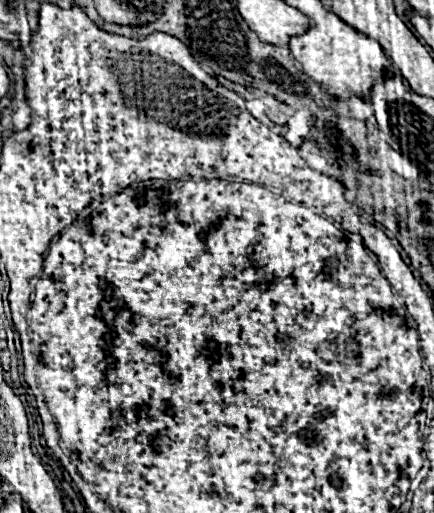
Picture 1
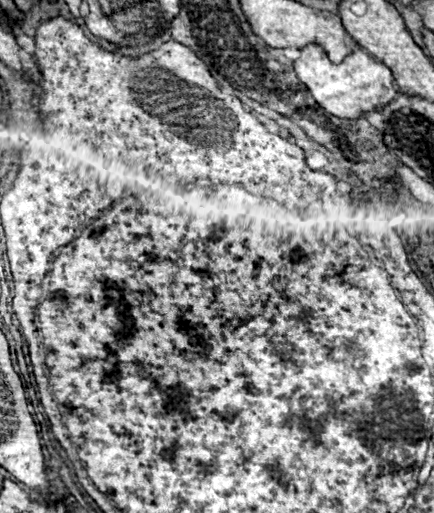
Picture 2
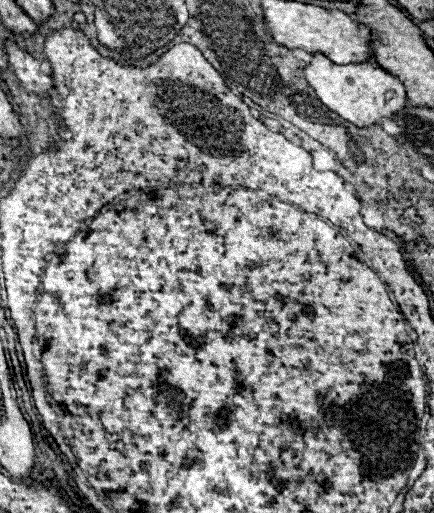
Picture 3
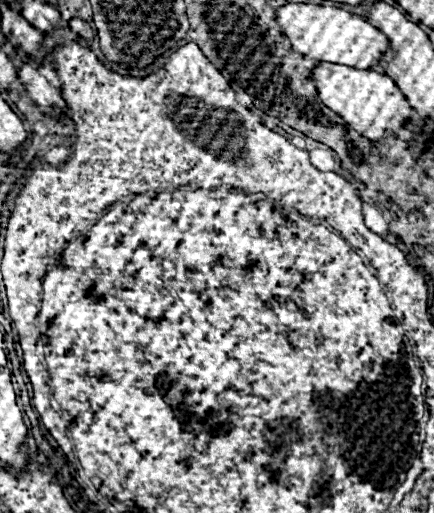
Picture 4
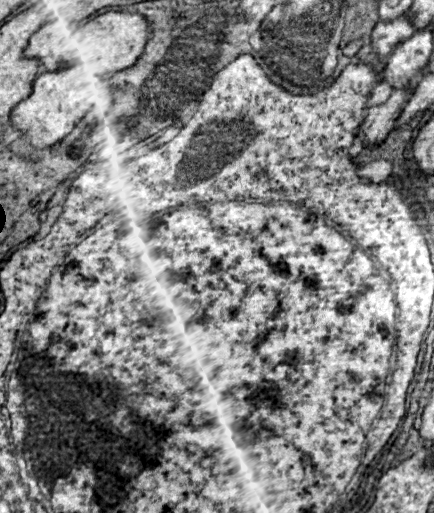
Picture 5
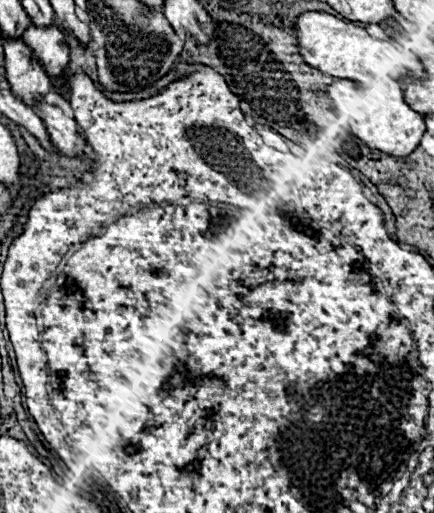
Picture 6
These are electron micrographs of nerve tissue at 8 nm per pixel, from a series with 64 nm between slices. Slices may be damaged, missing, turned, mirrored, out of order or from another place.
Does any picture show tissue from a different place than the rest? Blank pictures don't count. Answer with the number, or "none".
none

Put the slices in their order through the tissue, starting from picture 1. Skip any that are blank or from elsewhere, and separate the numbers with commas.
1, 2, 3, 4, 5, 6

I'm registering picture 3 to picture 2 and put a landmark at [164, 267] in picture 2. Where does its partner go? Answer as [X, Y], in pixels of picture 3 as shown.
[158, 266]

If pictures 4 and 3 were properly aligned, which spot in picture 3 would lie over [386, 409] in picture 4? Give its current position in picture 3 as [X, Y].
[386, 409]

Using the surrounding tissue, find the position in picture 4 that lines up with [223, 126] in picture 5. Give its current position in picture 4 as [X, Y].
[214, 118]

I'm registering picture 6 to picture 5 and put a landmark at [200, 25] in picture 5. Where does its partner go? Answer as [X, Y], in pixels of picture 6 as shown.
[232, 23]

